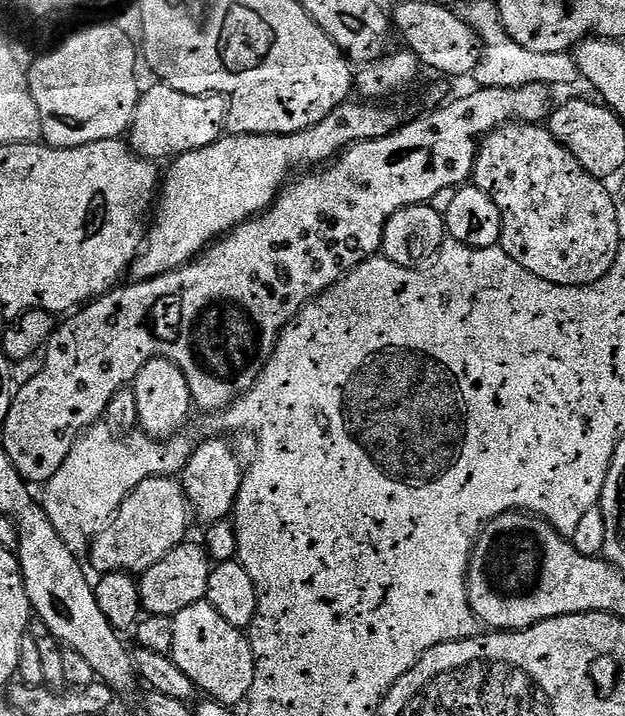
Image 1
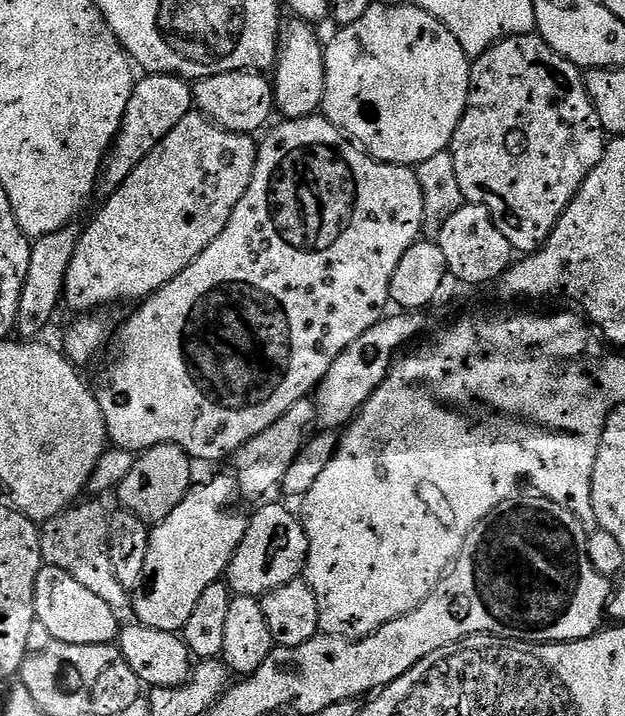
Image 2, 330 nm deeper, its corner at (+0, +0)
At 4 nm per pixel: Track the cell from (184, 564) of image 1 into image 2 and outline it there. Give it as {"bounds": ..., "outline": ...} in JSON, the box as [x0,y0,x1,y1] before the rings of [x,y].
{"bounds":[226,502,308,597],"outline":[[[264,502],[256,513],[251,513],[246,538],[234,554],[226,573],[228,591],[233,596],[264,597],[267,592],[286,586],[286,582],[299,580],[308,567],[308,535],[303,519],[280,504]]]}

